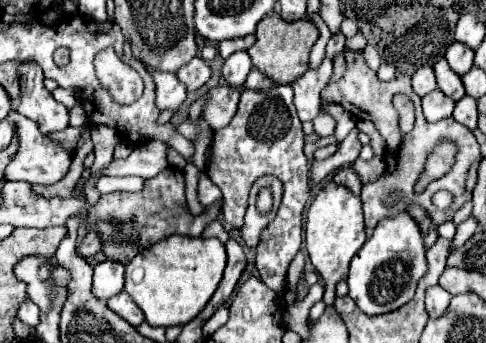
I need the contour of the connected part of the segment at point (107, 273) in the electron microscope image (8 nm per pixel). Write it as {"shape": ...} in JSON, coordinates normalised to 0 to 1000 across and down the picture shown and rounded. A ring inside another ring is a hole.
{"shape":[[[214,758],[193,781],[193,863],[222,875],[255,845],[255,776],[247,764]]]}

